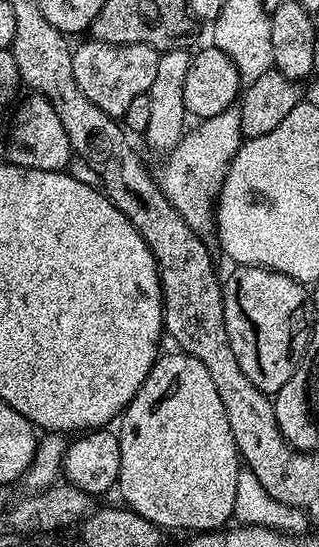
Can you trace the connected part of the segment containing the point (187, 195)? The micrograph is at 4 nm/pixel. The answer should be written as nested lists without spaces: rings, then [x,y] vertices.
[[[234,108],[215,118],[203,118],[197,125],[195,130],[187,129],[175,150],[170,151],[167,159],[169,162],[162,170],[160,185],[172,208],[176,208],[176,212],[184,216],[189,226],[206,240],[216,230],[216,199],[222,190],[222,180],[244,139],[242,119],[239,111]]]

